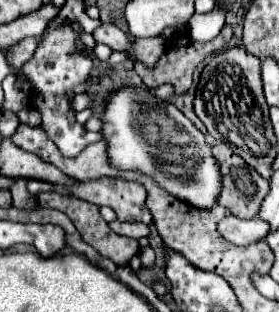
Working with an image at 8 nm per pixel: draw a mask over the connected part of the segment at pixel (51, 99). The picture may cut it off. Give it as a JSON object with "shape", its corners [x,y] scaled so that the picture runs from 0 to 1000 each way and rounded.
{"shape":[[[244,80],[222,93],[179,99],[165,125],[143,138],[143,151],[129,157],[122,183],[79,215],[86,240],[129,279],[129,304],[115,311],[108,337],[151,356],[151,407],[165,413],[172,439],[201,452],[201,465],[233,503],[272,503],[330,452],[358,452],[358,426],[308,420],[294,401],[280,401],[265,381],[265,362],[244,343],[258,285],[287,272],[330,221],[323,176],[280,170],[265,157],[265,125],[272,125],[272,106]]]}

